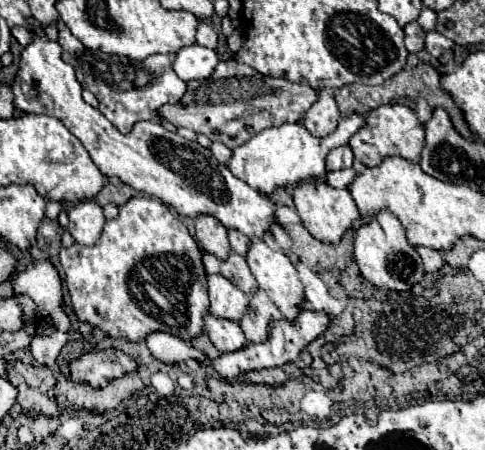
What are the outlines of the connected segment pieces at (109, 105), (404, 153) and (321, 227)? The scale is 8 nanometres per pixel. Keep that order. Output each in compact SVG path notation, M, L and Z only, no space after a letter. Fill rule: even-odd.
M58 21L58 43L62 45L62 59L76 69L80 85L92 91L98 99L98 109L108 117L108 121L120 131L130 133L136 121L156 119L154 111L160 105L176 103L186 93L186 83L174 73L172 63L176 55L150 55L144 61L132 61L120 55L108 55L102 51L86 49L64 25Z
M382 105L382 107L372 109L366 115L364 127L360 127L348 139L348 147L354 153L354 161L358 161L366 167L376 167L390 155L398 155L412 163L418 163L420 153L424 149L424 127L420 125L420 121L412 109L408 109L404 105Z
M324 179L300 183L294 189L294 205L308 233L322 243L338 243L342 235L352 227L352 223L360 217L348 189L332 189L330 185L324 185Z

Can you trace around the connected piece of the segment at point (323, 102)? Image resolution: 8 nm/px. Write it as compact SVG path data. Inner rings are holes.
M322 89L320 97L308 109L302 123L314 137L326 137L336 129L338 121L340 121L340 111L334 101L334 95L330 89Z

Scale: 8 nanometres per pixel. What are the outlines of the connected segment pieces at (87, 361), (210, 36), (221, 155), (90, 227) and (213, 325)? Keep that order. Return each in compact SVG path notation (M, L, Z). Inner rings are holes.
M112 347L102 351L88 351L70 363L70 381L88 383L94 389L102 389L110 381L134 373L136 369L136 359L120 349Z
M200 23L198 33L196 33L196 43L202 45L202 47L208 47L208 49L216 49L218 35L216 35L216 31L208 23Z
M212 143L210 151L212 151L212 155L214 155L220 163L226 163L226 161L232 157L232 151L230 151L226 145L222 145L222 143Z
M86 199L74 205L68 211L68 217L70 217L68 231L76 243L94 245L100 239L106 219L102 215L102 207L96 205L92 199Z
M206 315L204 327L206 327L206 335L210 337L210 341L220 353L232 353L248 345L240 325L234 321L224 321L224 319Z

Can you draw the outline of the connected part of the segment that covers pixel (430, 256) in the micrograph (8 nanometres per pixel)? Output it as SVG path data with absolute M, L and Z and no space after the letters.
M418 247L416 249L418 253L420 253L420 257L422 257L422 263L424 263L424 269L428 271L428 273L436 273L442 265L444 265L444 261L442 261L442 255L438 253L438 251L434 251L434 249L428 249L428 247Z

